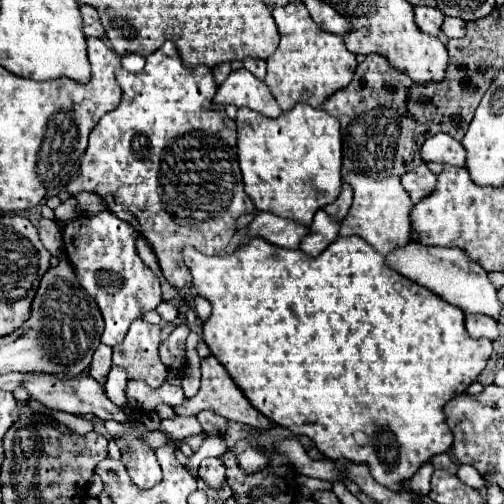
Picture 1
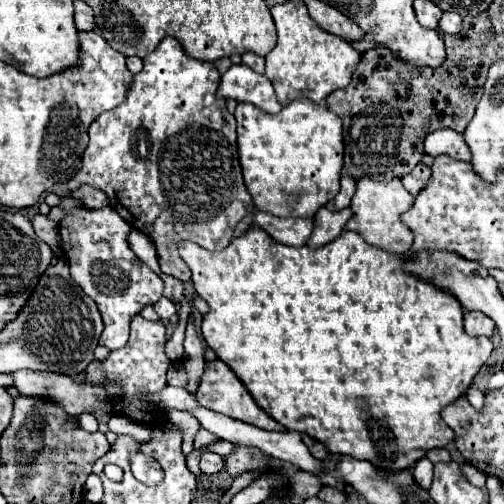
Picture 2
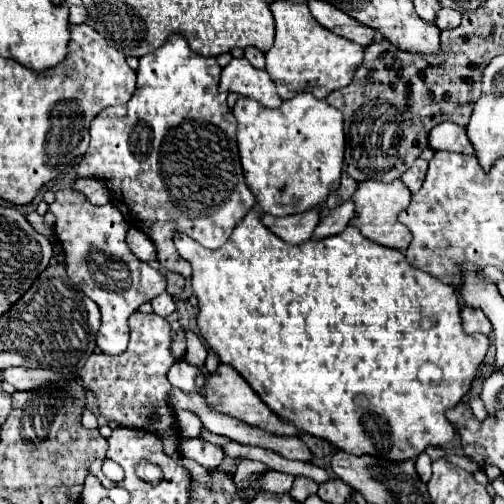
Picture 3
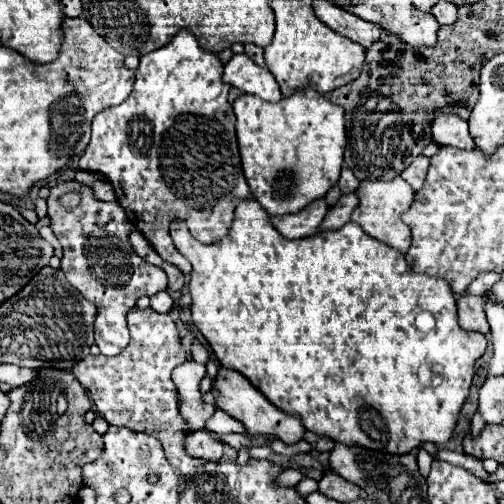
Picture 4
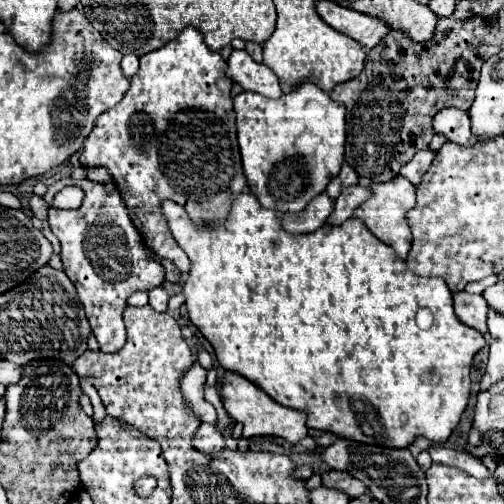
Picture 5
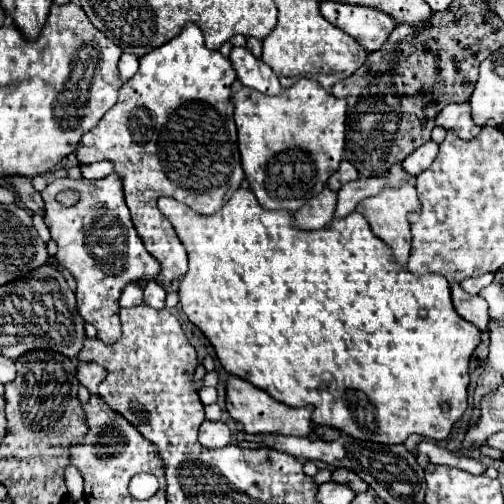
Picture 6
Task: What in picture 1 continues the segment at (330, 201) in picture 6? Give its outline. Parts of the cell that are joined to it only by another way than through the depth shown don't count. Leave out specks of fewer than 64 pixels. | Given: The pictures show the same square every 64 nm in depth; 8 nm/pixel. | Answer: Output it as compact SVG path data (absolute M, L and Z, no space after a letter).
M258 212L254 216L254 220L250 222L250 226L248 226L248 238L244 242L248 242L254 236L262 236L264 240L268 240L268 242L272 242L276 246L282 246L282 248L298 248L300 242L302 242L302 238L308 236L308 232L310 232L310 226L306 226L306 224L300 224L296 220L284 220L284 218L276 216L276 214L270 214L270 212Z

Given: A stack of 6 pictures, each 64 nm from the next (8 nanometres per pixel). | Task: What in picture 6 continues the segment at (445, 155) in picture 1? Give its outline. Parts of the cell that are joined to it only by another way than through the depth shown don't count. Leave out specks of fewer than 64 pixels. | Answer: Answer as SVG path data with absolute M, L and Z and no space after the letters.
M468 102L446 104L442 108L442 112L436 116L436 124L446 128L446 130L458 132L458 136L464 138L464 140L470 140L470 138L478 136L480 130L482 130L478 124L474 124Z

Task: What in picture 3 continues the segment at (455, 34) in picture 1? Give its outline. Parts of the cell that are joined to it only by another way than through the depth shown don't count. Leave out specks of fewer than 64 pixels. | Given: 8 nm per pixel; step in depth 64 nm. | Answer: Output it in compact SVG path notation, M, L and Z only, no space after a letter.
M440 8L440 12L436 14L436 26L440 30L444 28L452 28L452 26L458 26L460 24L460 12L452 10L452 8Z

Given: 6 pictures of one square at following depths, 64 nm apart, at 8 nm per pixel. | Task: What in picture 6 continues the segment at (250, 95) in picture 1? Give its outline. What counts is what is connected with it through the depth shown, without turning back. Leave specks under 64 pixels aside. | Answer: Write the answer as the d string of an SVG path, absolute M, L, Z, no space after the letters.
M232 48L230 60L244 86L256 88L258 92L270 94L270 96L282 92L282 86L274 70L266 62L256 58L248 48Z

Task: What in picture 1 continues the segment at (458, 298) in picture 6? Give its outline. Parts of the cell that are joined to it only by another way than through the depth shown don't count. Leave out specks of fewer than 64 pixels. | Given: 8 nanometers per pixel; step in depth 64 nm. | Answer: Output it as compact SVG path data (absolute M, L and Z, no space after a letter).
M466 314L466 330L472 338L498 338L498 324L494 318L488 318L484 314Z

